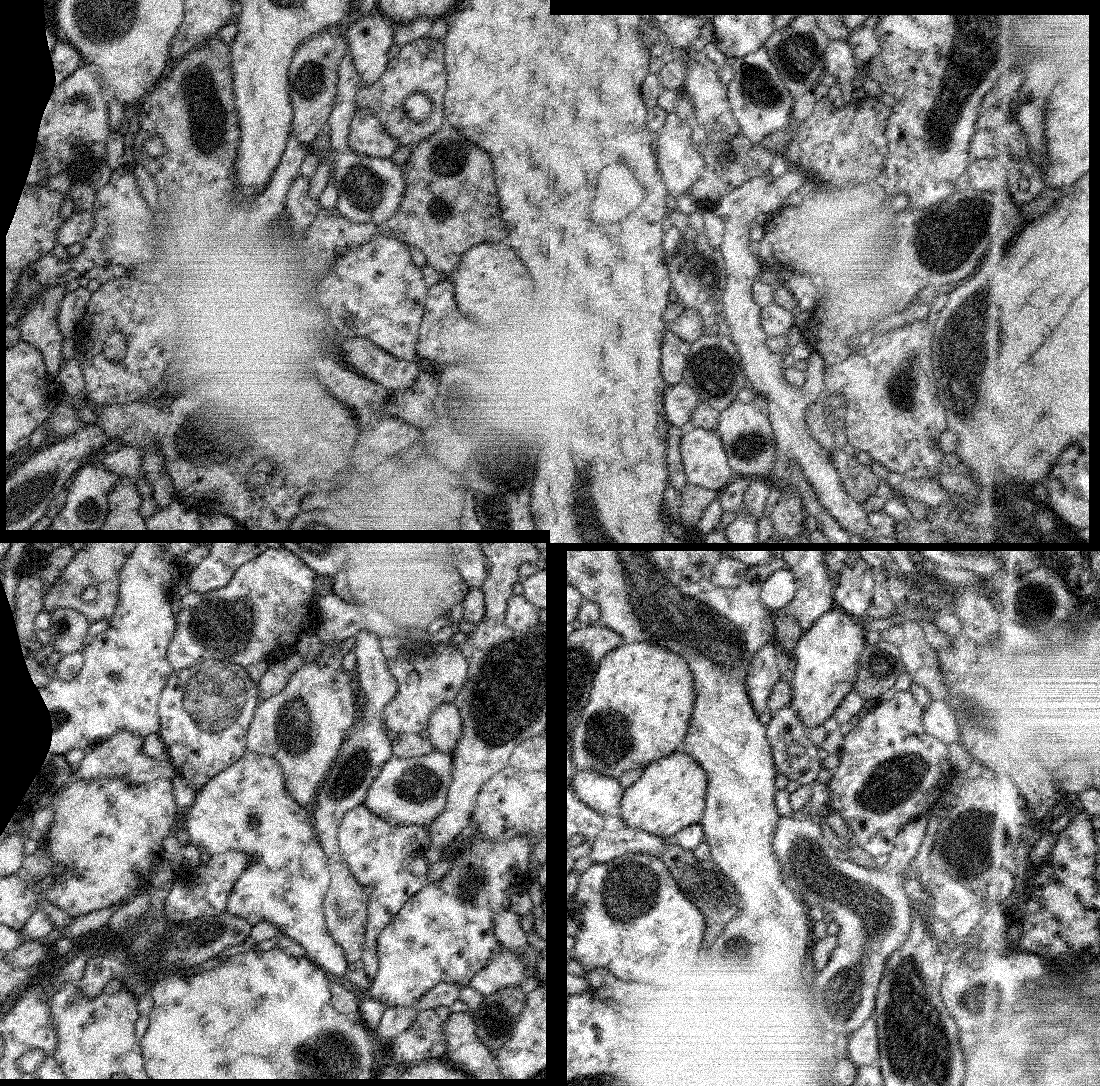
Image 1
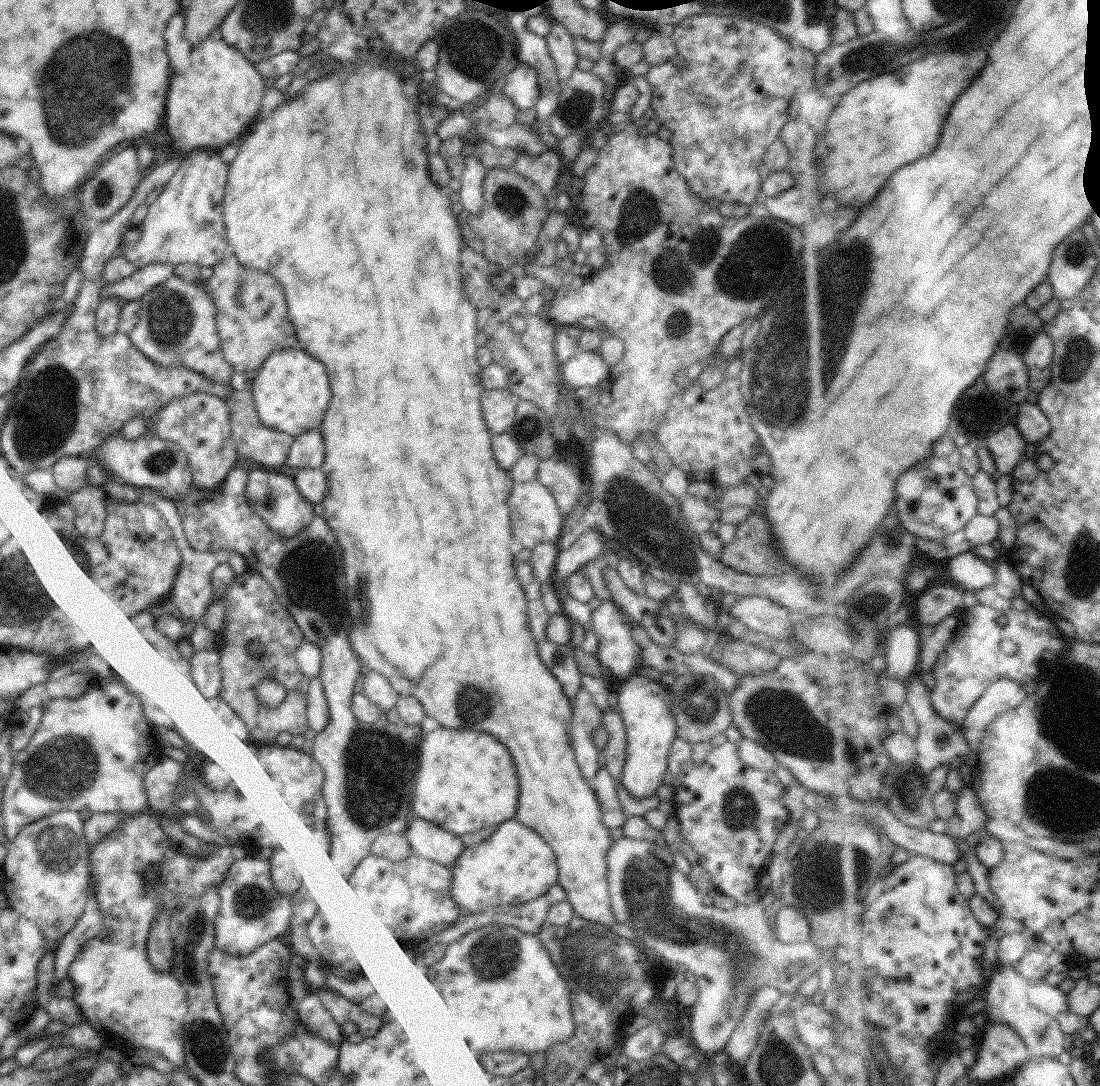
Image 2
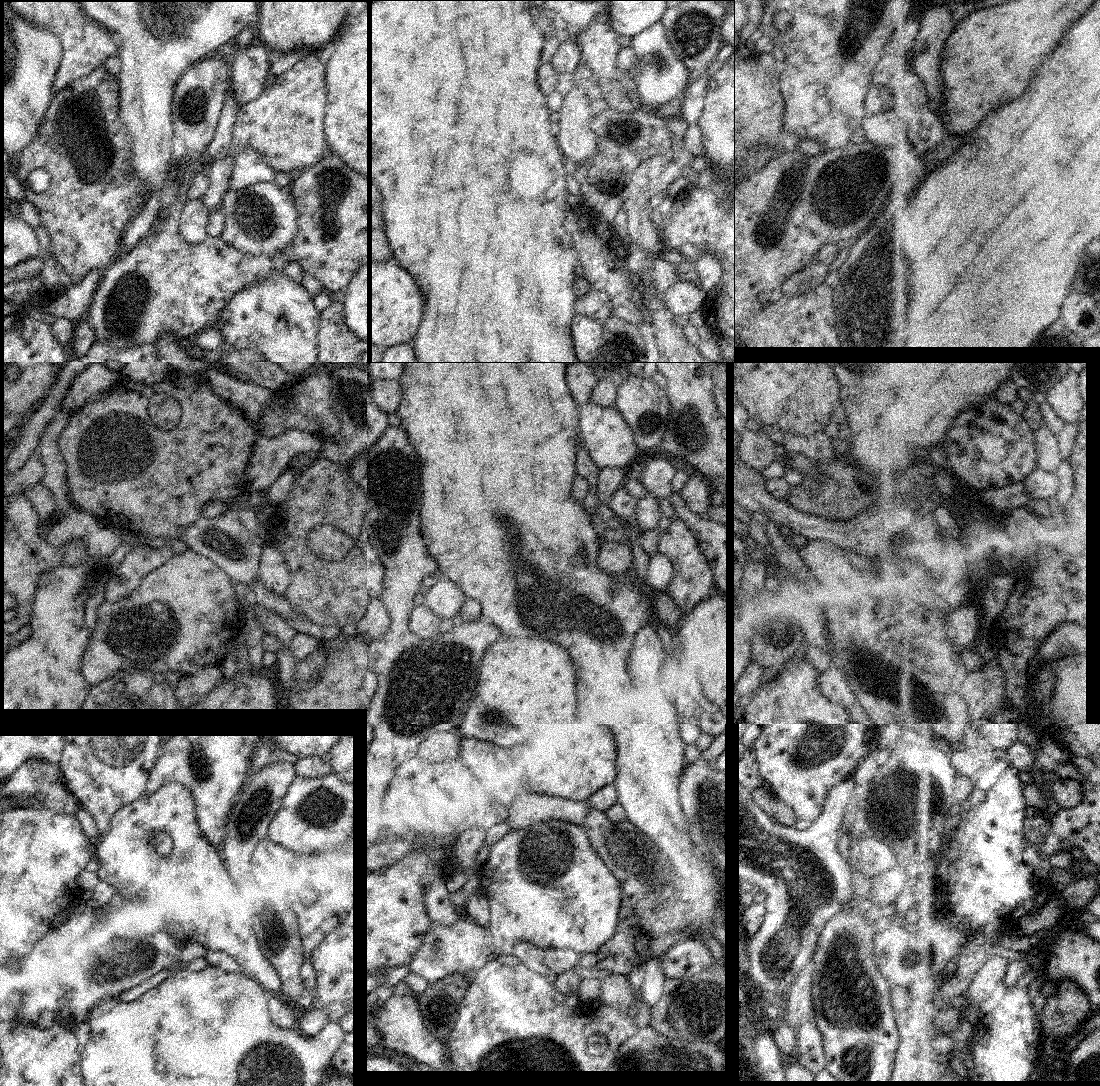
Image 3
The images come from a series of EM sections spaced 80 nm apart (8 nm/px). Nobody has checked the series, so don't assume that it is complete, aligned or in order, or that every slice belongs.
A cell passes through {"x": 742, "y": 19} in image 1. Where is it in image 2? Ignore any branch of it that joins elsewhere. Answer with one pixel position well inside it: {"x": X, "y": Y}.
{"x": 522, "y": 85}

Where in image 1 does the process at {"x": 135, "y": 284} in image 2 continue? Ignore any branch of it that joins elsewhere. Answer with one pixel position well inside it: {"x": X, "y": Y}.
{"x": 367, "y": 138}

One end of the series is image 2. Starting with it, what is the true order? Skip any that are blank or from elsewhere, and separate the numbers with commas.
2, 3, 1

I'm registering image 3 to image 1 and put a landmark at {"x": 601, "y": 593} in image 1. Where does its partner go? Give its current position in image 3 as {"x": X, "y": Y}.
{"x": 484, "y": 584}

